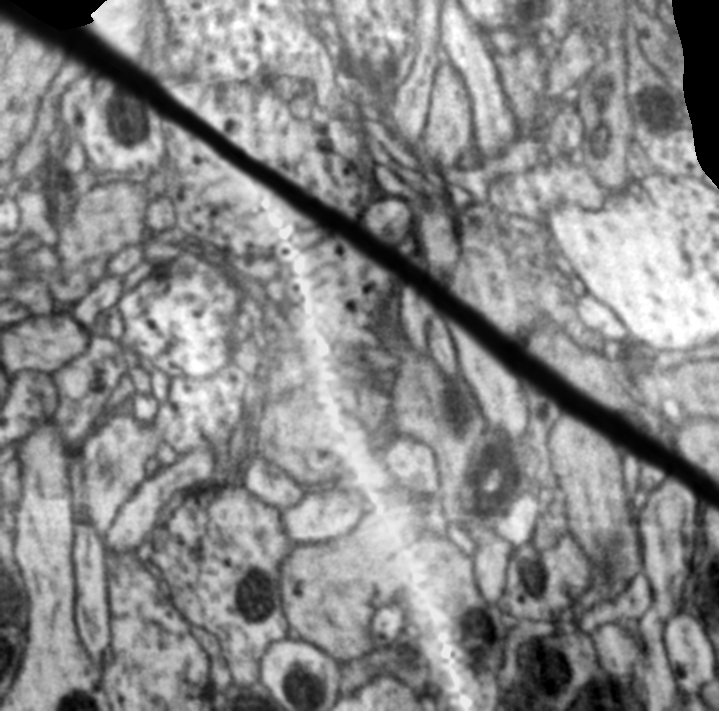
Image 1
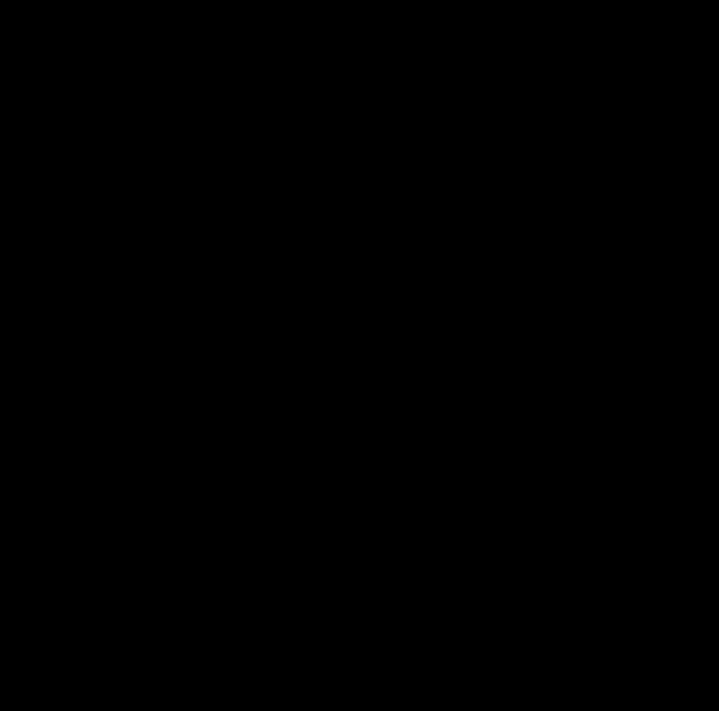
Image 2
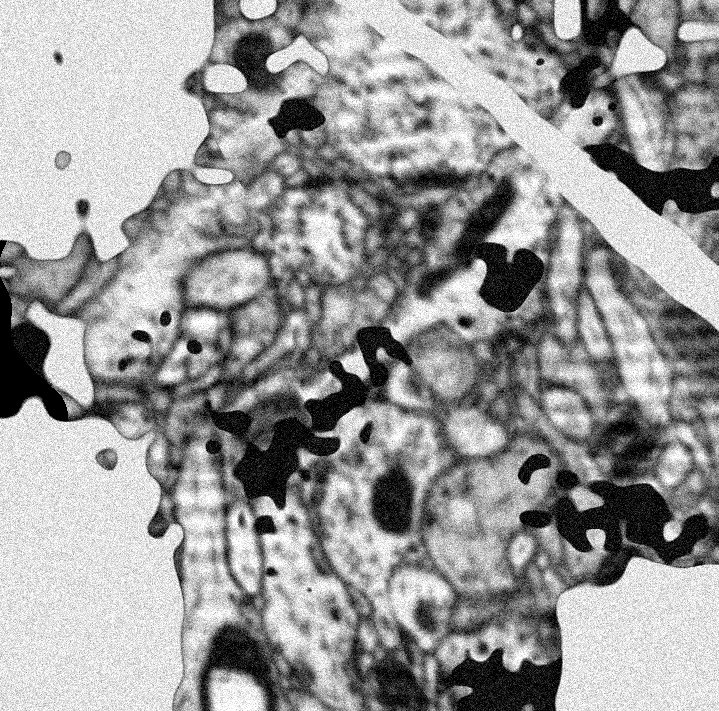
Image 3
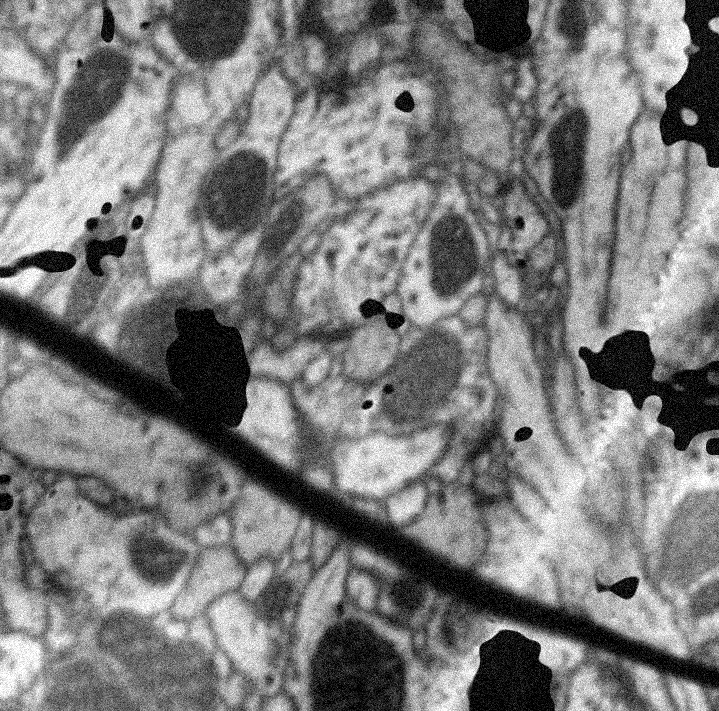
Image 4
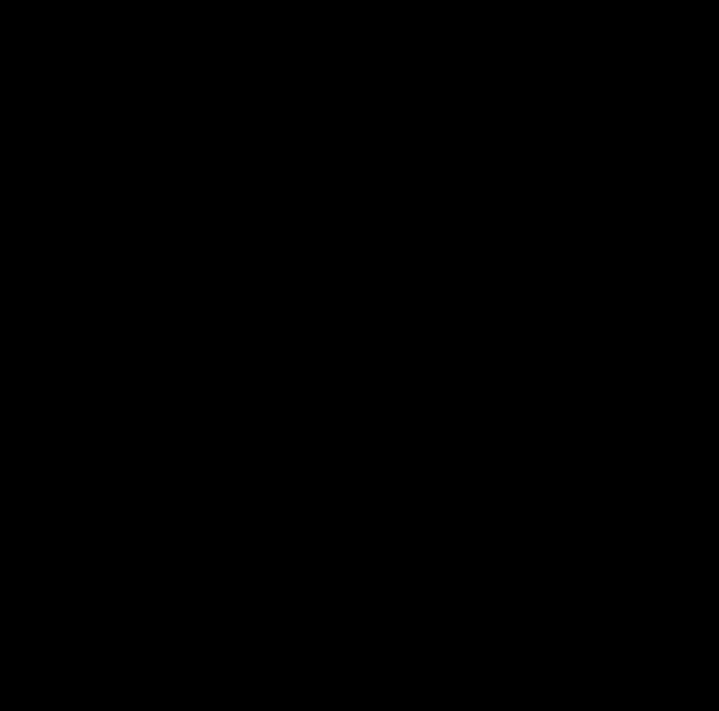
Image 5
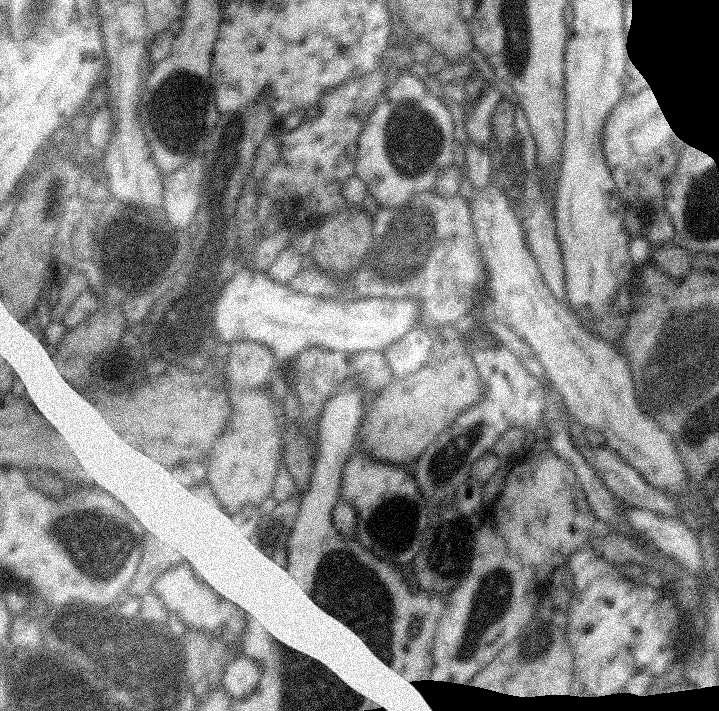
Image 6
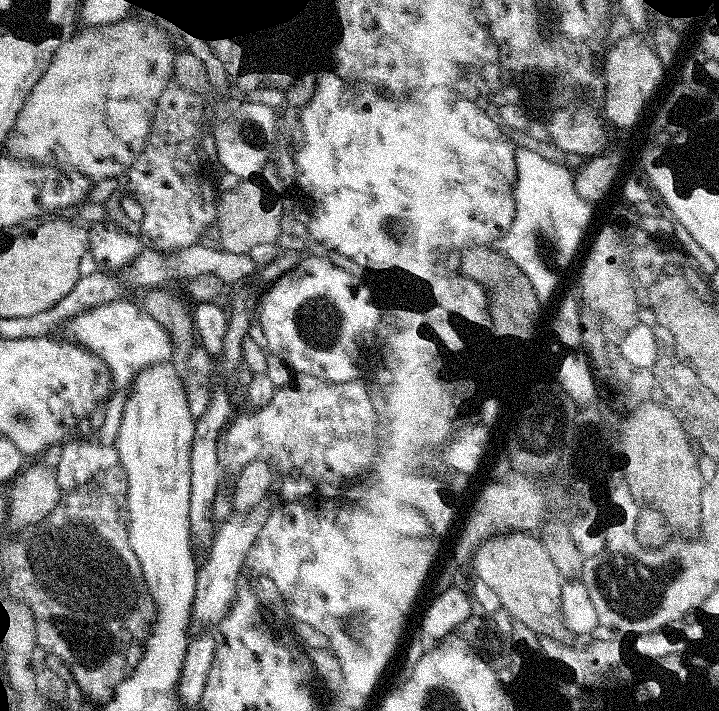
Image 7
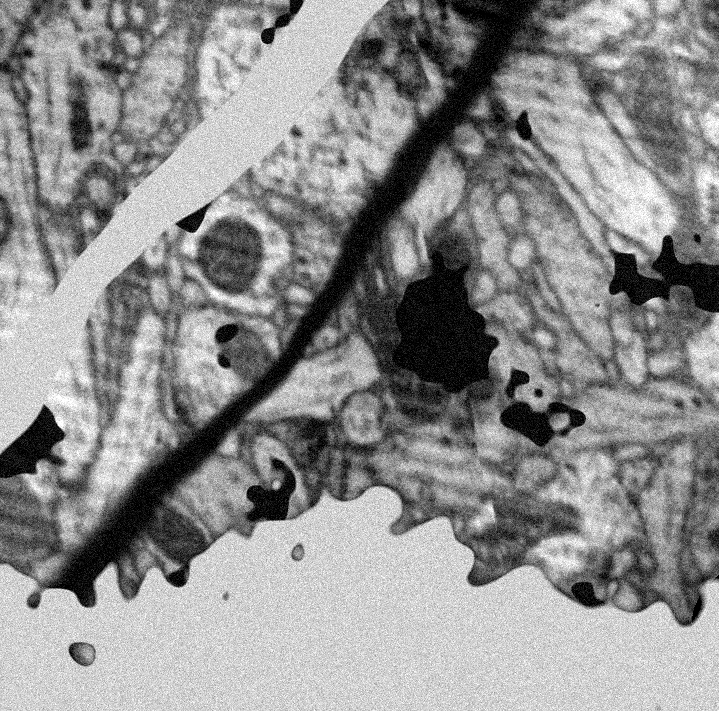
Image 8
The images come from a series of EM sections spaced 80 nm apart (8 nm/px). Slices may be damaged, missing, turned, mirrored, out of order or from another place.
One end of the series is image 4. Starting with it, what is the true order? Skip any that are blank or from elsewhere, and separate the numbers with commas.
4, 6, 8, 7, 1, 3

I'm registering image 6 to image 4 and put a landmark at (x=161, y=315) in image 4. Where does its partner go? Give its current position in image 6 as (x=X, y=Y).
(x=129, y=217)

